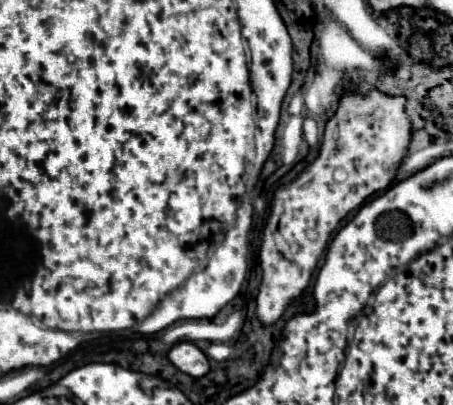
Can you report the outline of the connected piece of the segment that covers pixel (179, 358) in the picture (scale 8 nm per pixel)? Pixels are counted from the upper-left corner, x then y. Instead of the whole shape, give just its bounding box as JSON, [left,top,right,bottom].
[168,342,208,378]

